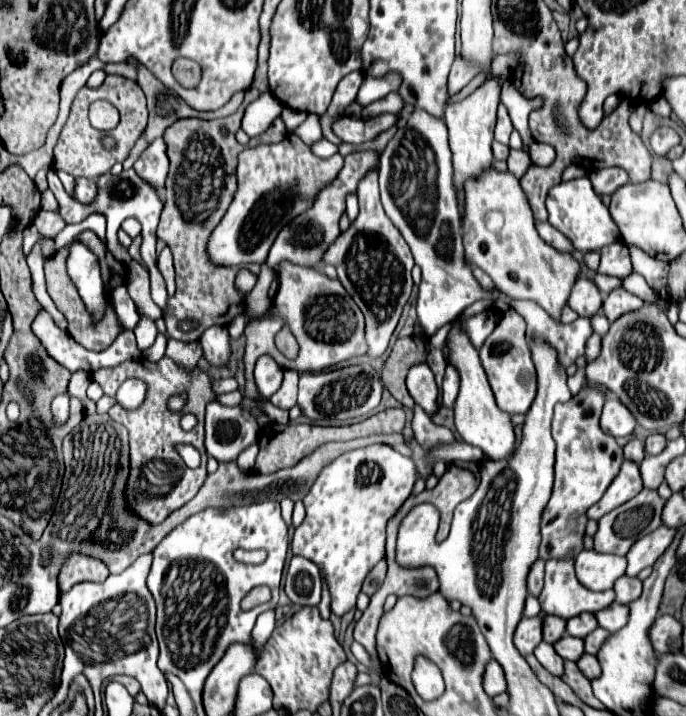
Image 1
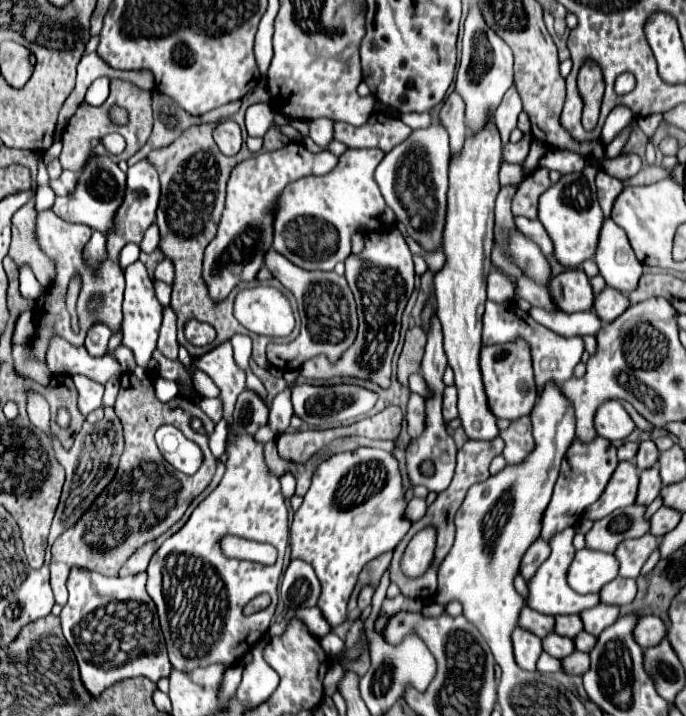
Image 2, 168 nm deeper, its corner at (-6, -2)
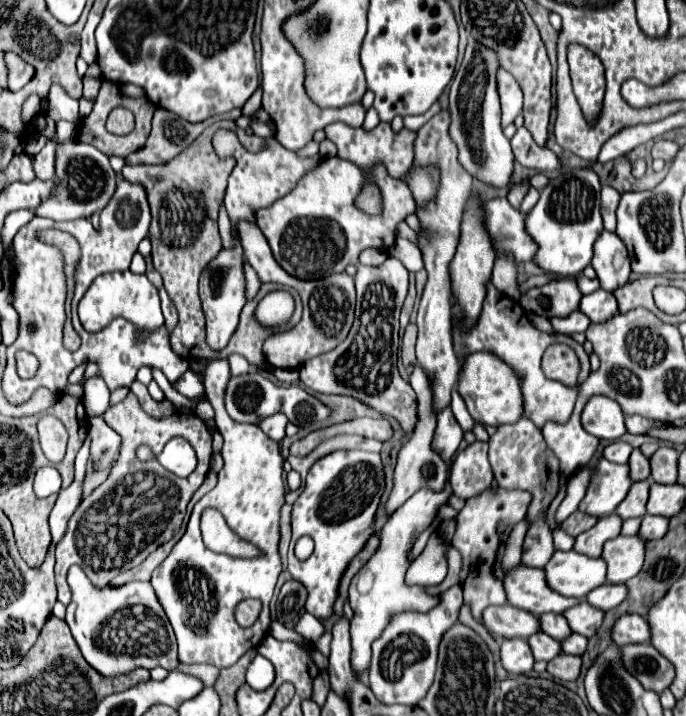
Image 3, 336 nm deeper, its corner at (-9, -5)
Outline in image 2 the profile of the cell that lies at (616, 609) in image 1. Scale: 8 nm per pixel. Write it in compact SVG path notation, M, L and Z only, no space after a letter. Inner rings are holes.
M597 604L597 606L581 612L579 616L583 622L583 630L593 636L599 636L607 626L611 626L617 620L619 608L613 608L609 604Z

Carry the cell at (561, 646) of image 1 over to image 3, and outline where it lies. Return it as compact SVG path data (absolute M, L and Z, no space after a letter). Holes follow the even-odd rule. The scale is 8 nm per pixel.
M542 631L536 633L536 635L532 635L528 639L528 643L530 643L530 649L532 649L536 661L550 661L556 655L560 655L560 641L552 639L550 635L546 635Z

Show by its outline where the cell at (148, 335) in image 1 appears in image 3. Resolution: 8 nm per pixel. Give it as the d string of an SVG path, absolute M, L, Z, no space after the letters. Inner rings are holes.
M116 271L100 275L86 291L86 297L80 301L78 315L82 327L90 333L104 329L116 317L128 319L132 325L136 325L142 331L156 331L164 325L158 289L148 281L146 275L136 275L132 271L122 271L122 273Z

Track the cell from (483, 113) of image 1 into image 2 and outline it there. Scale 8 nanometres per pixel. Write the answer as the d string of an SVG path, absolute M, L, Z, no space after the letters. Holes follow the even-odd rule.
M493 122L487 124L477 136L469 136L465 140L465 148L457 160L451 160L449 166L449 194L447 194L447 218L443 228L443 252L445 266L435 274L435 296L437 296L437 318L441 320L445 354L449 366L455 372L455 388L459 394L459 418L463 422L463 430L473 440L493 440L499 436L497 418L489 412L485 404L485 390L481 384L479 370L479 350L481 350L481 316L487 300L487 276L491 272L491 248L493 248L493 208L495 196L499 192L499 164L501 164L501 138Z

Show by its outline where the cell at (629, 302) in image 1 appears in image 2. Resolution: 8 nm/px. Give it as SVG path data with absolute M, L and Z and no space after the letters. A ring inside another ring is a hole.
M613 288L601 290L593 300L593 310L603 324L613 322L621 312L625 312L627 306L629 306L629 300L625 300L625 294Z

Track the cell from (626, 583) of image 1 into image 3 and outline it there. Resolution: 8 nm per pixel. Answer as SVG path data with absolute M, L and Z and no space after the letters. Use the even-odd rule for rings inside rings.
M604 583L604 585L596 587L594 591L590 591L586 599L592 607L608 611L608 609L618 607L626 597L628 597L628 587L626 585L608 585L608 583Z

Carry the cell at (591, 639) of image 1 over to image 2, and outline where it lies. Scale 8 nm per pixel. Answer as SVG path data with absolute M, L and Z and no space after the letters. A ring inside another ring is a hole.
M579 632L577 638L573 638L573 644L575 644L575 648L577 648L579 652L591 652L595 642L597 642L597 638L591 636L591 634L587 634L587 632Z

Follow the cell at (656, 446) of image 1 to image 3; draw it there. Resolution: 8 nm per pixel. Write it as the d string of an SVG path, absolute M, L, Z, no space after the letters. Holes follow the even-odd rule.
M634 449L630 455L630 475L632 481L642 481L650 477L650 459L640 449Z

